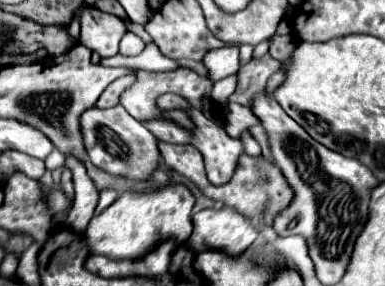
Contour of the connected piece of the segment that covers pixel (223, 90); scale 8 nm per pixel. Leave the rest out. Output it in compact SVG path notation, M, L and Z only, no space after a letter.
M230 74L218 82L214 82L214 88L212 88L212 100L214 102L228 102L228 96L234 92L238 84L238 74Z

